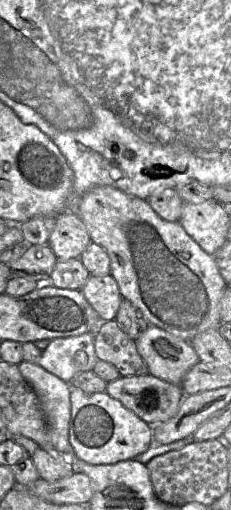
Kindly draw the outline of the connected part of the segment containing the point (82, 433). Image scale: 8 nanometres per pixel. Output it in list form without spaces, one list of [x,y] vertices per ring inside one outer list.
[[[71,387],[70,402],[69,441],[80,460],[93,465],[115,464],[134,459],[152,445],[152,426],[106,391],[88,394]]]

